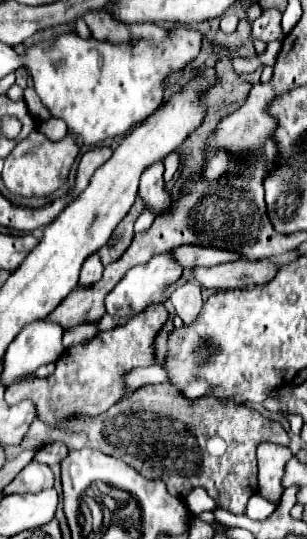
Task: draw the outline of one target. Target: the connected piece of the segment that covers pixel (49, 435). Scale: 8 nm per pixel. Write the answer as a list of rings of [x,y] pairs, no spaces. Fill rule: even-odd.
[[[163,383],[163,385],[145,385],[145,387],[137,389],[131,397],[125,397],[119,403],[115,403],[103,415],[99,415],[95,419],[85,419],[85,423],[61,425],[61,427],[55,425],[53,427],[53,425],[45,425],[43,421],[35,419],[31,423],[31,429],[27,431],[27,437],[23,437],[23,451],[25,449],[37,449],[41,445],[53,443],[55,439],[61,439],[69,449],[91,447],[91,449],[103,451],[105,455],[121,457],[133,469],[137,469],[137,473],[143,473],[143,477],[161,479],[165,483],[171,483],[169,493],[175,495],[175,497],[181,497],[181,499],[191,489],[203,487],[215,499],[217,507],[227,509],[235,515],[245,513],[247,499],[257,491],[257,459],[255,459],[257,445],[261,441],[289,445],[289,437],[287,437],[285,429],[281,427],[281,423],[263,417],[259,411],[255,411],[247,405],[239,405],[235,401],[217,401],[217,397],[187,399],[183,393],[179,393],[177,389],[173,389],[167,383]],[[105,425],[117,425],[121,429],[113,429],[113,431],[105,433]],[[209,437],[221,437],[223,439],[223,443],[225,443],[223,453],[211,455],[207,451],[207,439]]]

